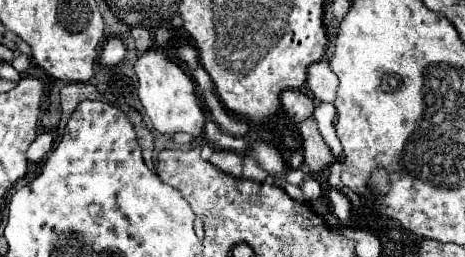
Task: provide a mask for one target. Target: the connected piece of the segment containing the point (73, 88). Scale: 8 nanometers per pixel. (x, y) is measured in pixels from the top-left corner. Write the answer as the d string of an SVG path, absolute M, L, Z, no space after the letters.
M69 83L69 85L63 87L63 91L61 91L61 113L63 113L61 125L65 125L69 121L75 107L85 99L97 99L97 91L95 91L93 85L89 85L89 83Z

